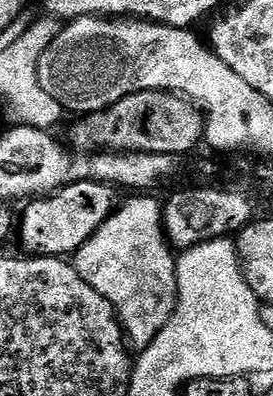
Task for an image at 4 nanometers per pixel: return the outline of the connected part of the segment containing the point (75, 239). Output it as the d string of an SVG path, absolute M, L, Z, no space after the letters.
M76 182L56 194L38 197L19 214L19 234L33 256L72 256L112 216L119 205L118 191L106 182Z

